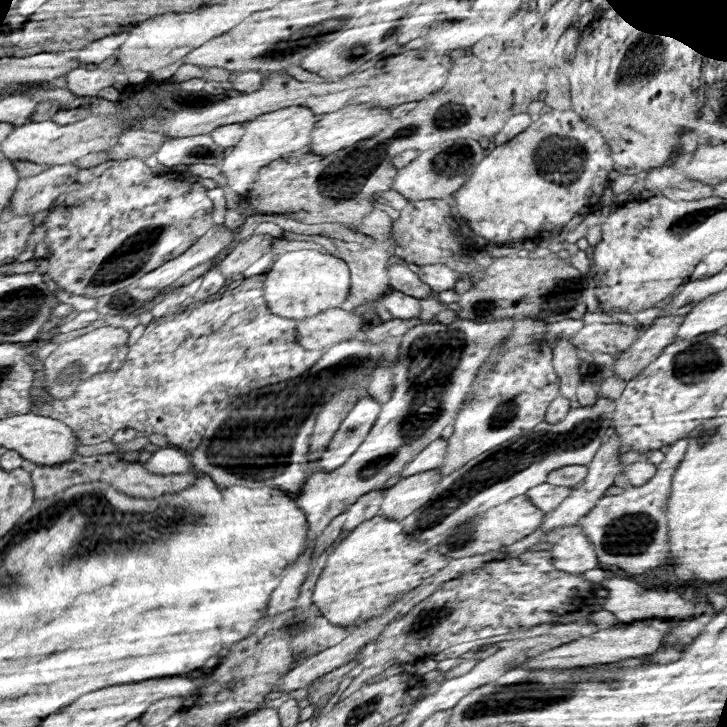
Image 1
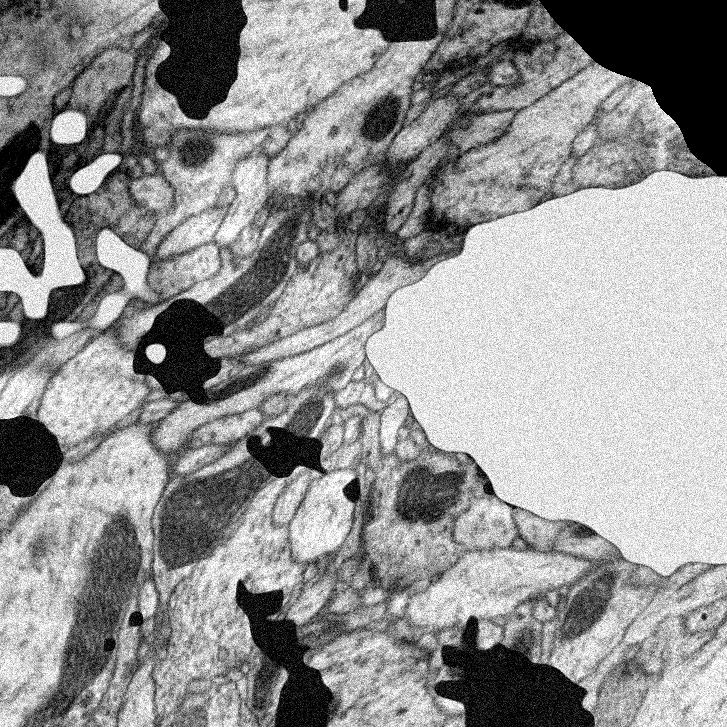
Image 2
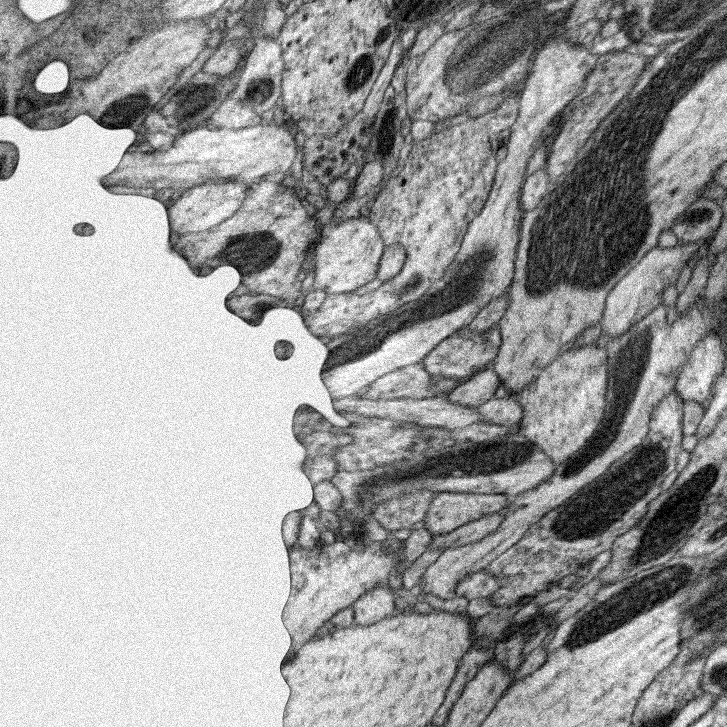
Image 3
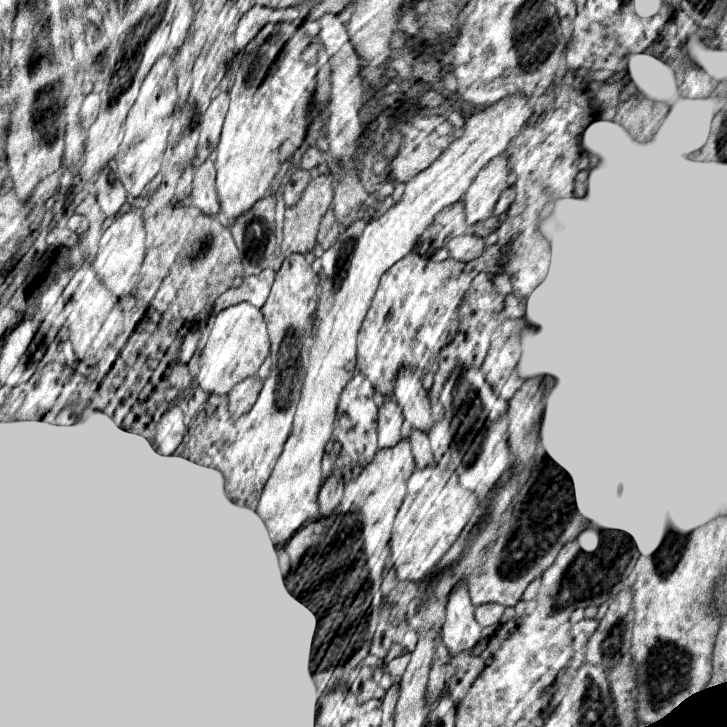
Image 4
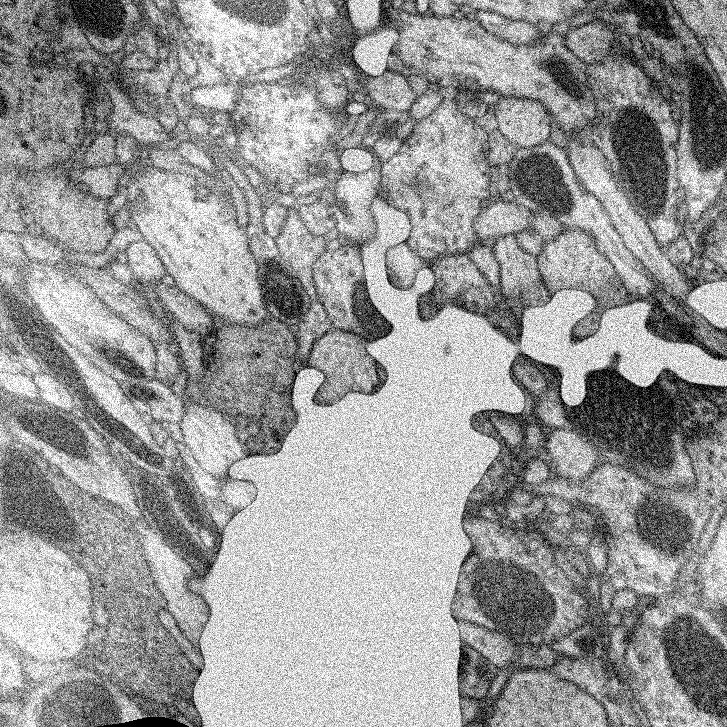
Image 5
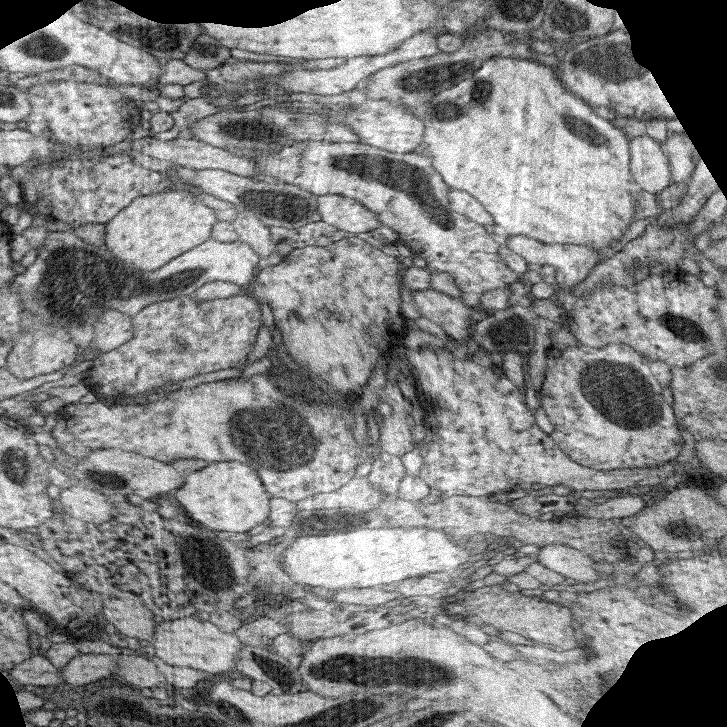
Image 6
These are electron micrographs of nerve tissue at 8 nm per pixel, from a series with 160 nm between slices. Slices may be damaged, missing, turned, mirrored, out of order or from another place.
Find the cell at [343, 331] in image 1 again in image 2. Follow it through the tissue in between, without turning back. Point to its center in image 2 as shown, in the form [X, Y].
[286, 502]

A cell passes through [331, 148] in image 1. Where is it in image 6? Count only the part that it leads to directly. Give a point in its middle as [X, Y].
[186, 641]

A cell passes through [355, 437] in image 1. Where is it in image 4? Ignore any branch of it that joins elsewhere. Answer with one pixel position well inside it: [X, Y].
[358, 446]

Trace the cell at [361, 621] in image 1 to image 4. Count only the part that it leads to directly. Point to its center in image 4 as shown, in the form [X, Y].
[435, 509]

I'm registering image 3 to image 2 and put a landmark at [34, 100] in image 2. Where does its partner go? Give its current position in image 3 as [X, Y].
[545, 678]

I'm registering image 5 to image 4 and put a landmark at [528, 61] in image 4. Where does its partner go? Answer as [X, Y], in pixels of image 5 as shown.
[249, 7]

